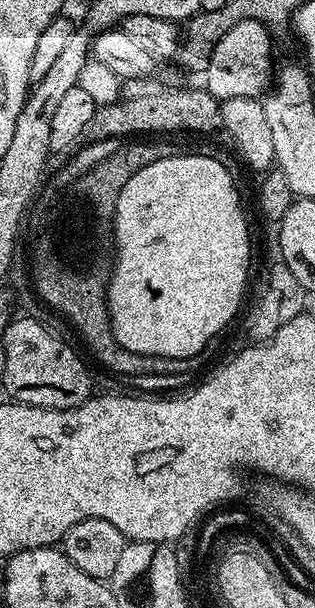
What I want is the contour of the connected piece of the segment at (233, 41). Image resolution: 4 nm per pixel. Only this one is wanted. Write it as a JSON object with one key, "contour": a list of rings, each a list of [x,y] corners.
{"contour":[[[242,20],[218,40],[218,48],[210,56],[208,69],[202,75],[203,85],[221,102],[235,97],[260,98],[273,85],[272,38],[262,22]]]}

